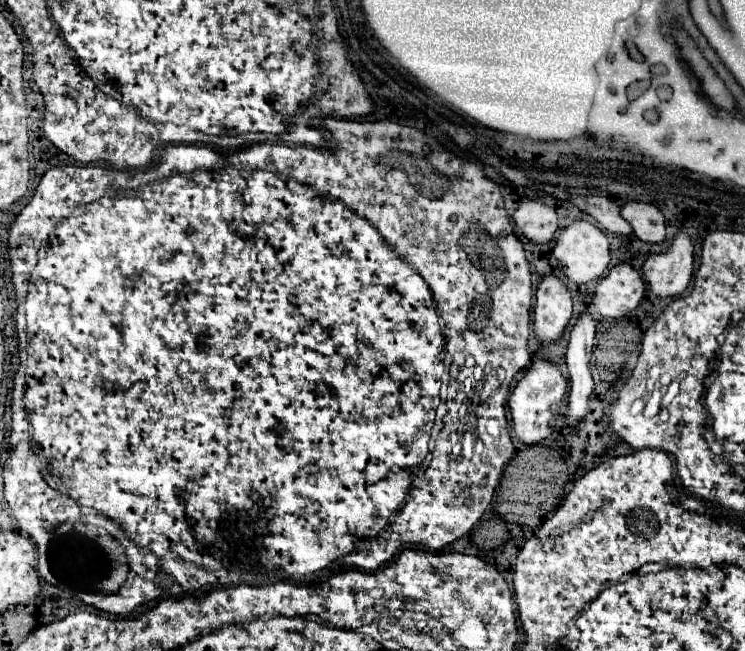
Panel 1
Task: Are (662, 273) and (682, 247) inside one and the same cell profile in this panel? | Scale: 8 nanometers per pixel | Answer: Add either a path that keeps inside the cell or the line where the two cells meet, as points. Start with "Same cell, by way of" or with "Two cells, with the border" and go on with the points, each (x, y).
Same cell, by way of (668, 261)

